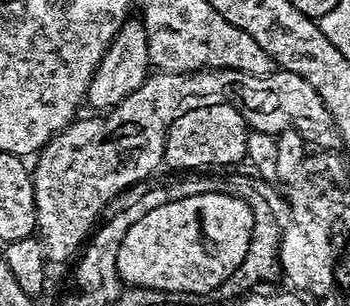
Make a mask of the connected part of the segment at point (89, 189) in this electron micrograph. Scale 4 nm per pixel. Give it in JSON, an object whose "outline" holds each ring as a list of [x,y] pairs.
{"outline":[[[209,67],[192,72],[155,71],[148,76],[138,97],[123,104],[124,108],[109,123],[78,124],[73,119],[63,130],[53,133],[37,153],[34,161],[38,161],[32,164],[34,222],[47,261],[73,257],[91,235],[94,219],[103,215],[109,201],[157,170],[158,163],[161,165],[164,160],[166,130],[179,115],[178,103],[189,96],[230,104],[244,118],[247,129],[271,134],[309,121],[316,110],[323,108],[310,83],[291,72],[271,70],[267,76],[257,76],[236,69]]]}

